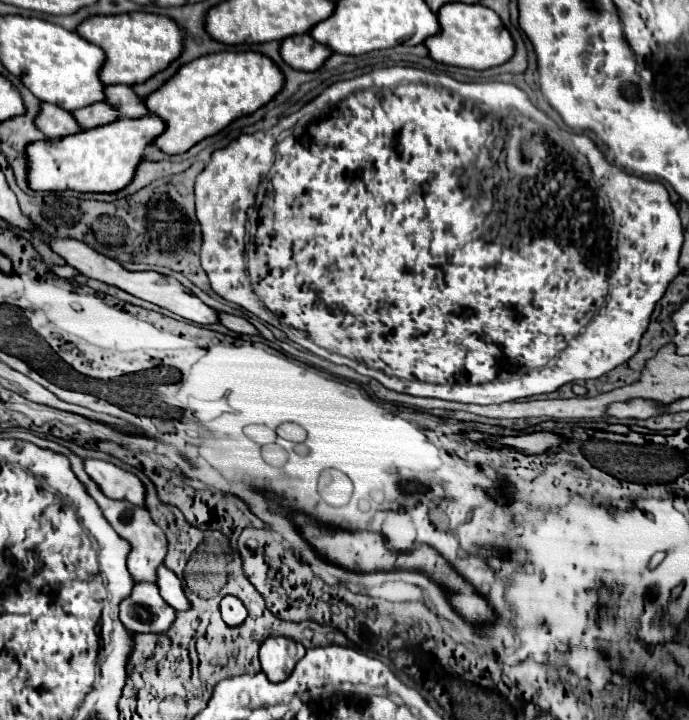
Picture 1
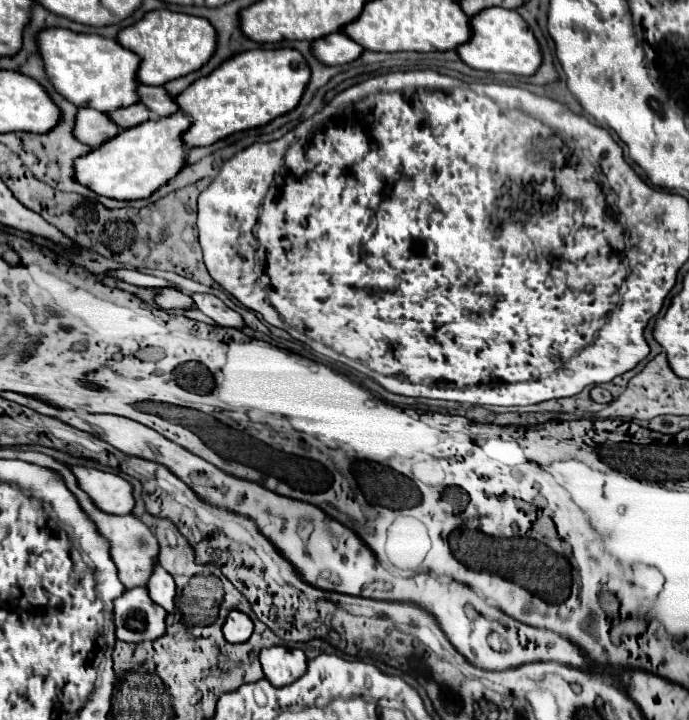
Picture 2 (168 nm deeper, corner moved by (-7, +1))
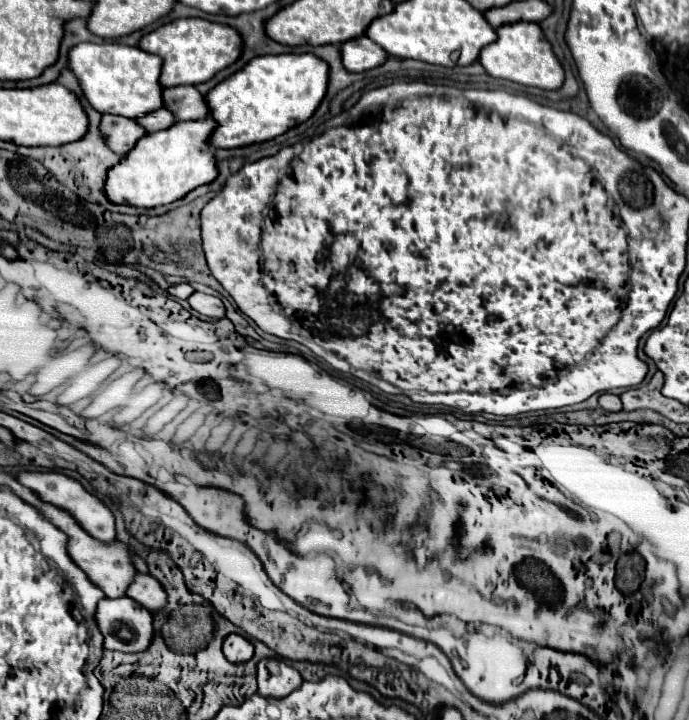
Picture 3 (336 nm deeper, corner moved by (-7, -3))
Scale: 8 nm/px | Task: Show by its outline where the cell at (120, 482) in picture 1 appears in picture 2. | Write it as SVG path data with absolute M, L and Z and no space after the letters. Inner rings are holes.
M69 467L77 477L79 487L91 497L91 501L109 515L131 513L135 501L131 495L131 485L113 473L103 473L87 467Z

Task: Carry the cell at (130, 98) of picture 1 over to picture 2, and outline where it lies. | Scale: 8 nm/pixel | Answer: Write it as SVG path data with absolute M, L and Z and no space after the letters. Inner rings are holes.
M141 85L139 95L141 95L141 103L147 105L149 111L159 115L159 117L167 117L167 115L173 115L173 113L179 111L179 105L175 103L175 97L171 97L165 87Z

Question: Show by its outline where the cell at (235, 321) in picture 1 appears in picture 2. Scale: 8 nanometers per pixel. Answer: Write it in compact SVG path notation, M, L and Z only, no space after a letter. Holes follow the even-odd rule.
M193 293L191 299L193 299L195 307L199 311L203 311L207 317L211 317L217 325L237 327L237 329L241 329L245 325L239 313L235 313L233 309L229 309L219 297L215 297L211 293Z

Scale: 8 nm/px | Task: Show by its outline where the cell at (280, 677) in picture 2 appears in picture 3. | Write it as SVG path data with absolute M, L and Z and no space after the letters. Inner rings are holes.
M275 657L257 663L257 683L257 693L263 697L287 697L303 683L303 677L295 667Z

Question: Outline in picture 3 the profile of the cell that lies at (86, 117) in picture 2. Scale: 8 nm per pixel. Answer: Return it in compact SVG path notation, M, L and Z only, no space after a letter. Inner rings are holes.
M101 115L99 129L103 131L103 139L107 139L107 147L117 155L129 153L129 149L145 135L145 129L139 127L133 119L119 117L119 115Z

